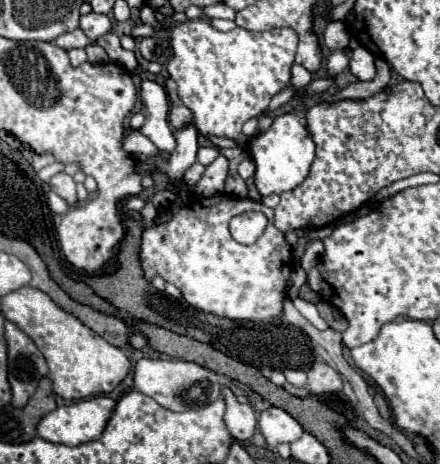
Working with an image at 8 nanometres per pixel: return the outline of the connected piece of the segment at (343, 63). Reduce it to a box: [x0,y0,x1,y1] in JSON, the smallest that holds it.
[329,48,351,74]

